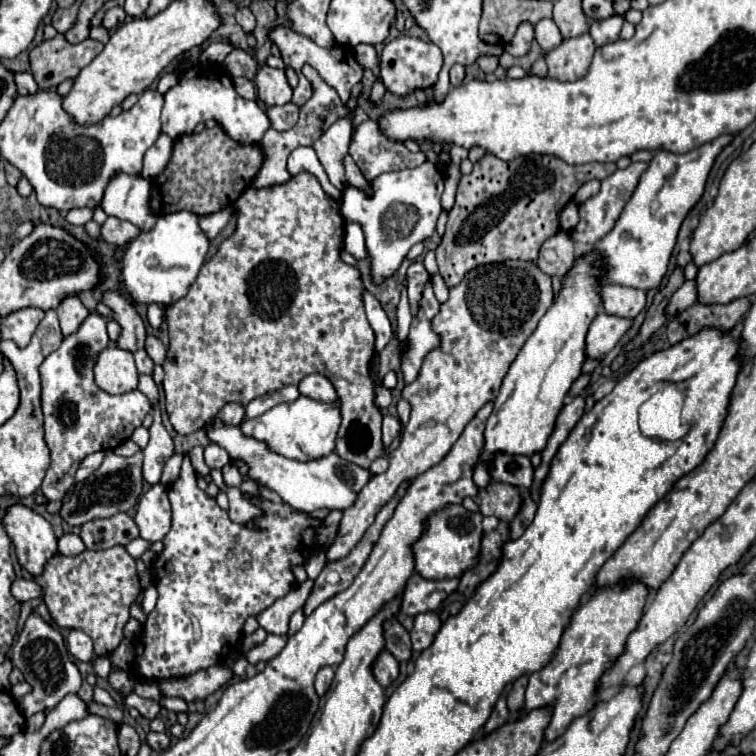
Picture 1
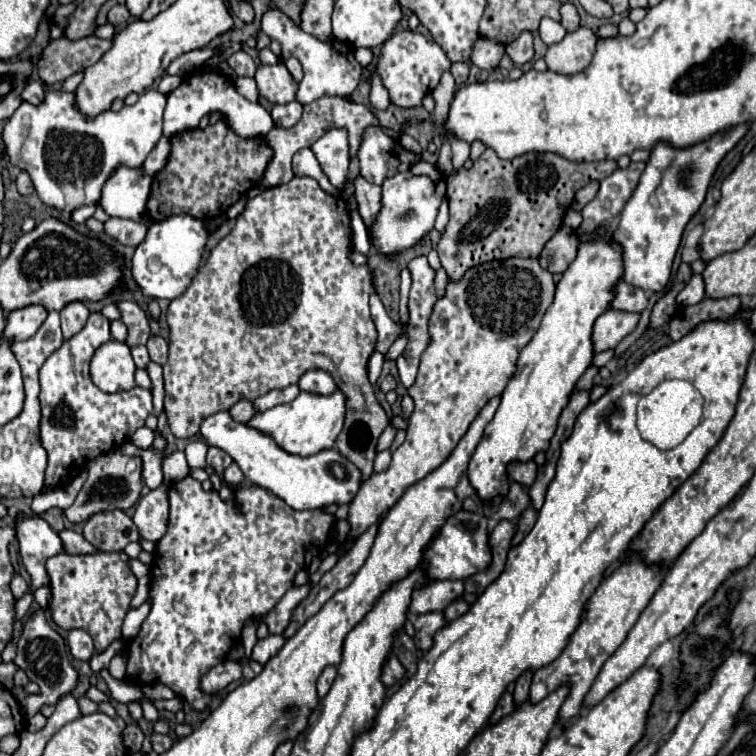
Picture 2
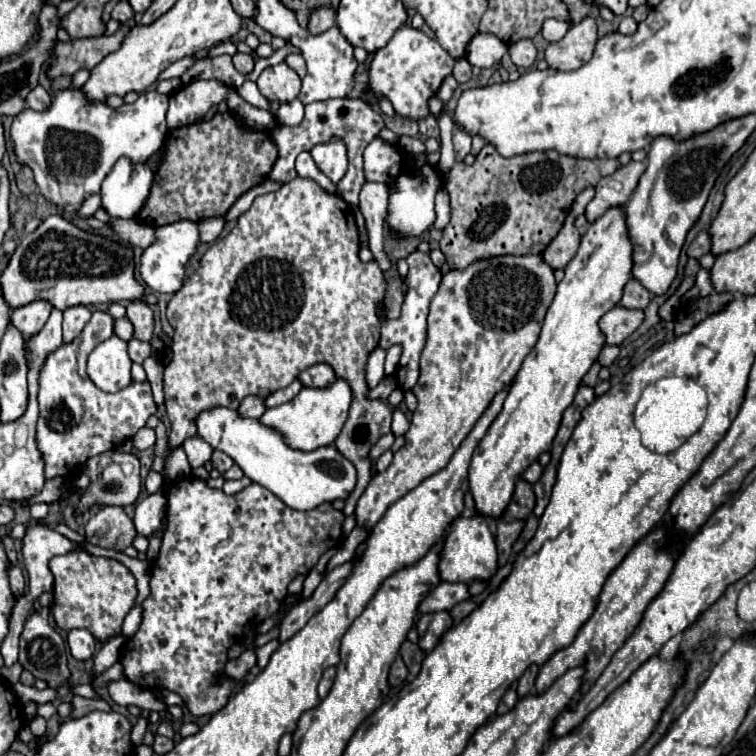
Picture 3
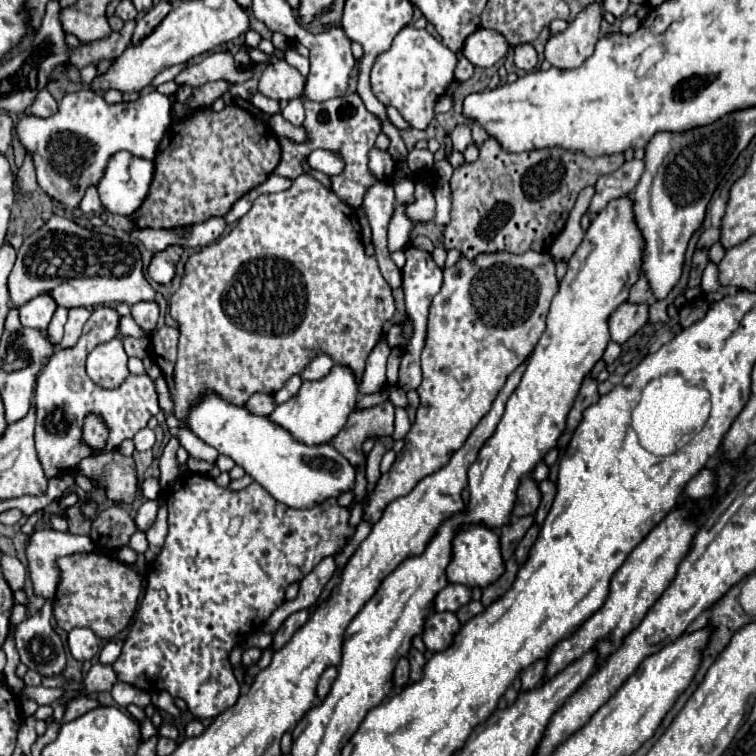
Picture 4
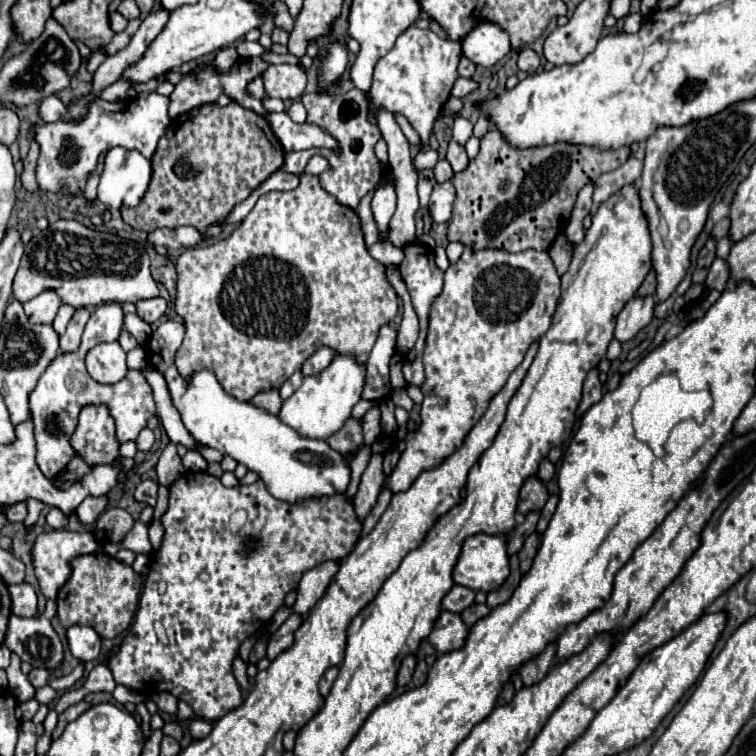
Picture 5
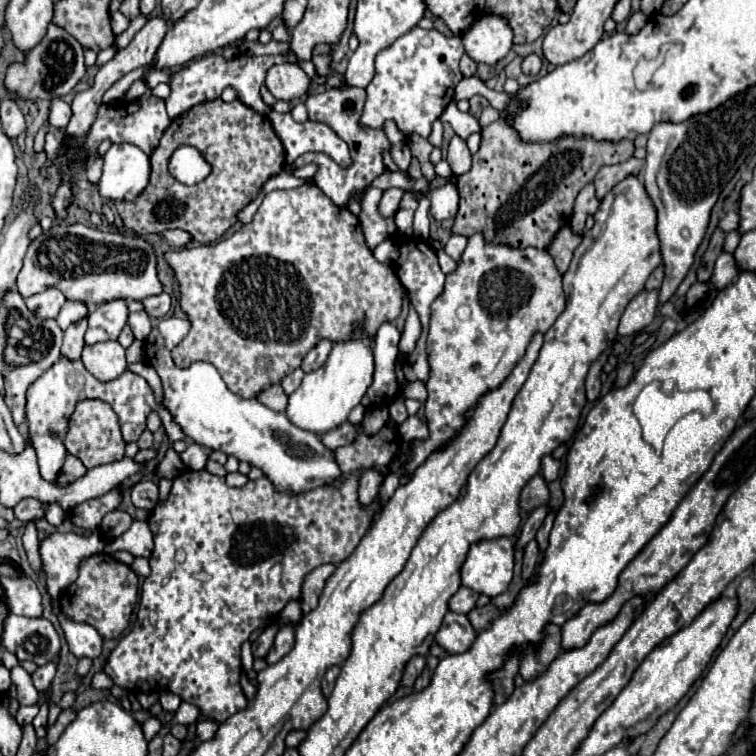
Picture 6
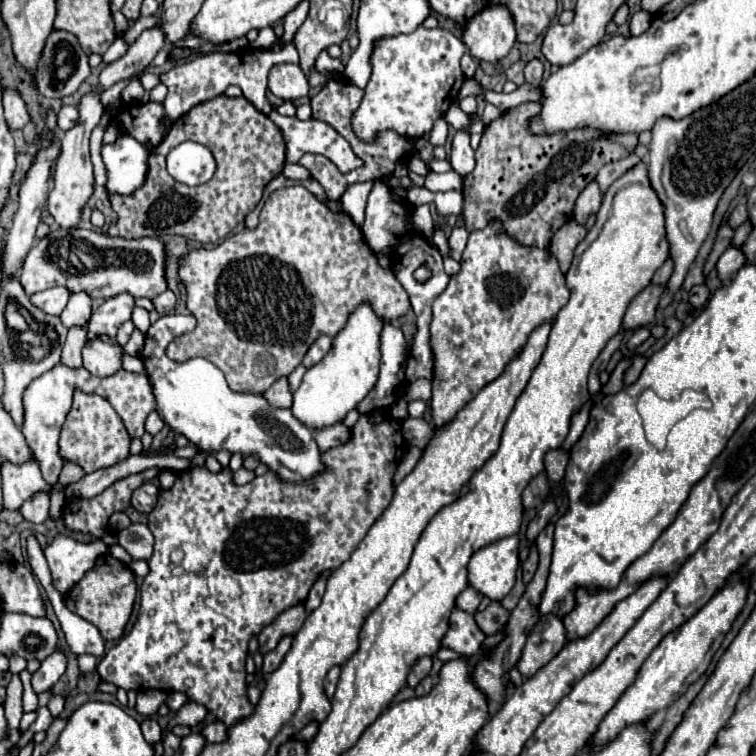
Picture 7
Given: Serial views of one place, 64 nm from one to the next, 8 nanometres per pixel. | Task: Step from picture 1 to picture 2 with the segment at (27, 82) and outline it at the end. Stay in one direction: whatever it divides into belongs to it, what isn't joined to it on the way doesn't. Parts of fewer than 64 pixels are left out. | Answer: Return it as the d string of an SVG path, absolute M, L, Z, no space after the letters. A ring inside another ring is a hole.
M30 80L30 82L28 82L28 88L24 90L24 96L22 96L22 98L24 98L26 102L38 106L38 104L44 100L44 86L42 86L40 82L36 82L36 80Z

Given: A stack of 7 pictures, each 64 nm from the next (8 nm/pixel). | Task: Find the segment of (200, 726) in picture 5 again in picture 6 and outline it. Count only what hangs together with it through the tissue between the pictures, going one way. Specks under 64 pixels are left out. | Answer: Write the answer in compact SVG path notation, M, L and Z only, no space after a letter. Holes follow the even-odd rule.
M202 720L202 722L198 722L198 730L196 730L198 740L202 740L202 742L212 740L216 736L216 732L218 732L218 726L220 724L214 722L214 720Z

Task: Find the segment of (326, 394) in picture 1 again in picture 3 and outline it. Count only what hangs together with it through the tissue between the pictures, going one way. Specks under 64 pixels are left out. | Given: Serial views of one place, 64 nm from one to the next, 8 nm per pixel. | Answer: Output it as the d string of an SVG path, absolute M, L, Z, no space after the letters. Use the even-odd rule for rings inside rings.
M320 362L320 364L306 368L298 378L304 386L324 386L324 384L330 384L336 378L336 374L334 374L330 364Z

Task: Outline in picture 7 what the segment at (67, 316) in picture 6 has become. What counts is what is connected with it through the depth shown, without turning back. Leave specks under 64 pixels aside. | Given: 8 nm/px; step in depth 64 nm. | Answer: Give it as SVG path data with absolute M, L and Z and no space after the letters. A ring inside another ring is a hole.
M76 292L70 296L68 306L60 314L60 318L66 328L72 328L84 326L90 320L90 314L92 314L92 298L86 292Z

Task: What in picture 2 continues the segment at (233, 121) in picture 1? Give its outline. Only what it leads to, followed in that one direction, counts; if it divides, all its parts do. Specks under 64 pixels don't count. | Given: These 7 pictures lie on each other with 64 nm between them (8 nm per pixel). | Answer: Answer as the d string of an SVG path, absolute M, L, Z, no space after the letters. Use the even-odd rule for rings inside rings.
M204 68L204 70L188 74L182 80L182 84L168 94L168 104L164 110L164 136L172 136L176 132L196 128L206 114L216 112L216 110L224 114L228 124L232 124L232 128L236 128L240 136L266 136L274 128L274 120L262 104L248 102L244 96L240 96L232 80L228 80L218 70Z

